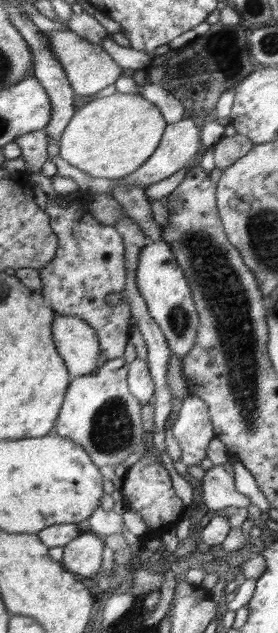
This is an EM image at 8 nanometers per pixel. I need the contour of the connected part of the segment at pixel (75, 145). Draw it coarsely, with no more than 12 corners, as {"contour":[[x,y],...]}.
{"contour":[[138,93],[76,109],[59,155],[120,179],[159,147],[166,121]]}

